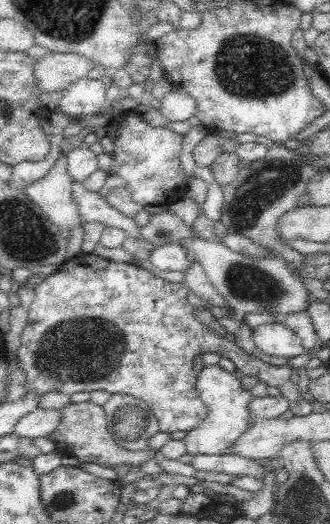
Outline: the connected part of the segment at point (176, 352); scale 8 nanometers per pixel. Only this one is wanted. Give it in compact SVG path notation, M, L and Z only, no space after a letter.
M81 253L80 256L70 261L64 262L57 273L42 279L37 284L33 285L33 291L35 292L35 298L31 306L27 309L29 314L29 322L23 335L21 335L21 348L16 352L16 357L19 359L18 365L25 371L27 375L27 387L26 390L31 392L39 392L39 394L47 394L51 391L57 391L72 396L78 392L93 392L96 390L104 390L111 394L123 393L143 402L148 408L153 411L153 414L158 419L159 431L165 433L173 433L173 431L191 431L194 427L197 427L203 419L208 415L207 407L200 401L198 394L196 393L196 381L197 373L193 370L193 359L195 355L201 355L207 352L218 353L220 357L227 357L231 359L236 365L236 369L241 371L243 376L251 376L263 381L269 387L277 387L281 394L290 402L289 407L294 408L292 410L295 415L307 417L313 413L313 405L302 399L298 392L297 384L291 382L291 375L293 369L288 365L285 367L275 367L266 361L260 360L257 357L253 357L250 353L240 349L236 343L229 341L226 335L219 331L217 328L208 328L201 325L197 319L195 319L196 309L187 301L187 293L190 292L186 283L169 283L165 279L159 279L155 277L152 272L147 271L145 268L141 268L137 264L133 263L115 263L113 261L107 261L100 257L94 256L92 253Z

